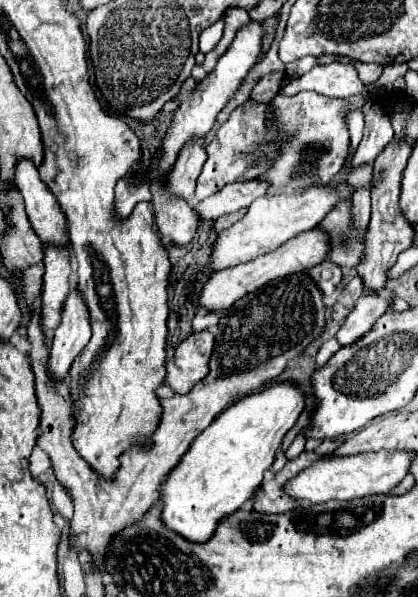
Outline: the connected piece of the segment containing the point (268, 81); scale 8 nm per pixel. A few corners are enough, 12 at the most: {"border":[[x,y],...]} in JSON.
{"border":[[282,71],[262,77],[250,99],[266,103],[278,93]]}

